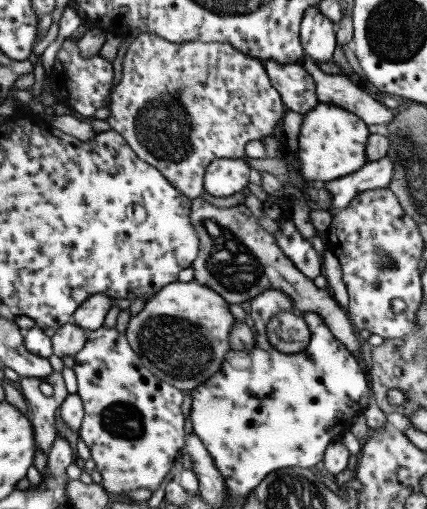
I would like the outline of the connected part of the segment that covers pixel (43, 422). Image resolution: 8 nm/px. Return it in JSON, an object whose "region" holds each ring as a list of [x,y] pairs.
{"region":[[[53,371],[50,377],[52,390],[49,394],[41,392],[42,378],[27,378],[21,376],[19,382],[20,393],[28,408],[28,419],[34,434],[34,443],[43,454],[47,454],[51,448],[53,439],[56,437],[53,428],[55,410],[59,409],[61,402],[67,396],[61,373]]]}

